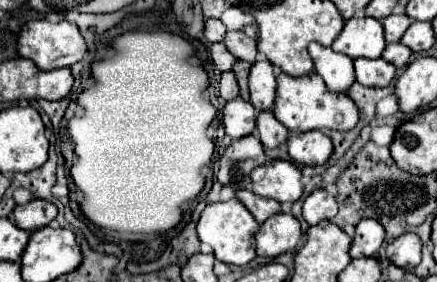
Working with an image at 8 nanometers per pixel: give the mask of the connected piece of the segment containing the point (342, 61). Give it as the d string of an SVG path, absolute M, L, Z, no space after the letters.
M319 43L309 45L309 55L315 63L315 73L319 73L333 93L345 93L355 81L353 59L341 53L335 53L331 47L323 47Z

